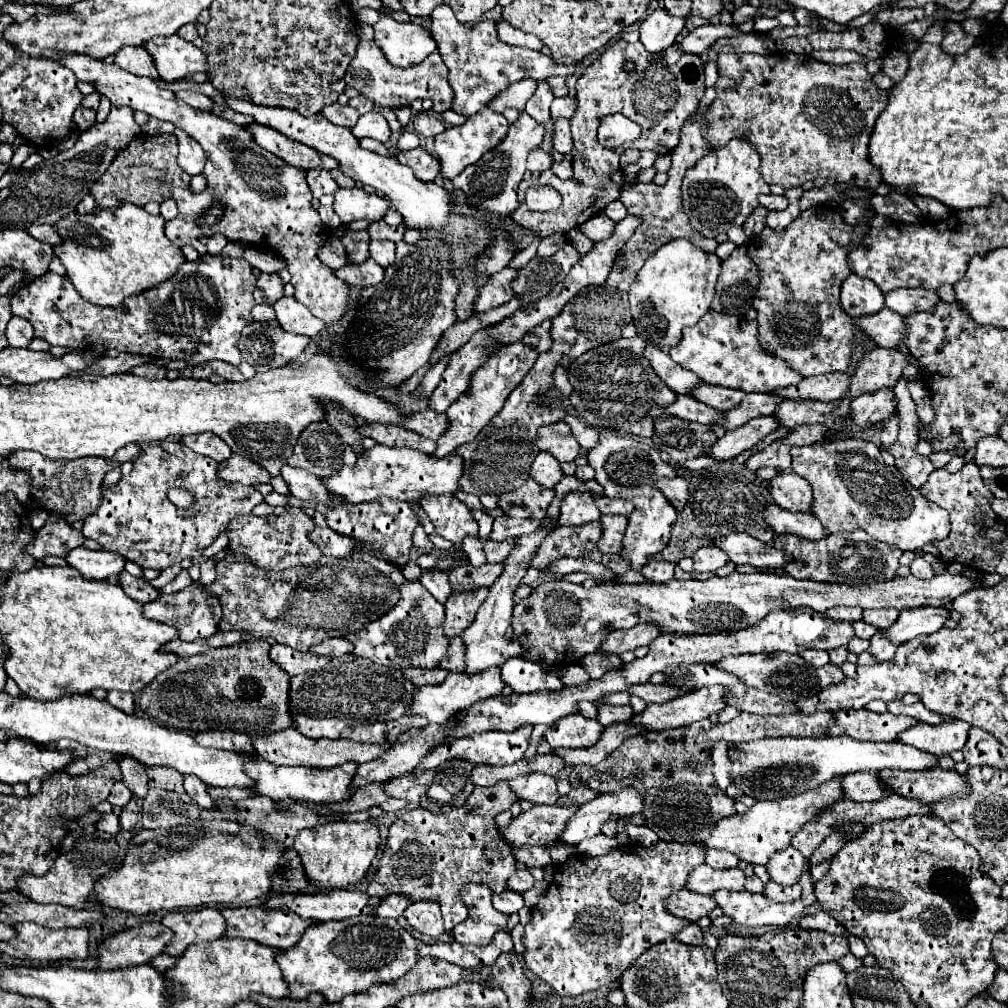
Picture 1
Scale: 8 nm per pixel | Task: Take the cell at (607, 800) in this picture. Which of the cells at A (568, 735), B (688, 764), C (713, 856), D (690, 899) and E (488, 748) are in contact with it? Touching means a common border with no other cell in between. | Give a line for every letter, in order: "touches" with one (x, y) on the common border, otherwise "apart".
A: apart
B: touches (626, 788)
C: apart
D: apart
E: apart

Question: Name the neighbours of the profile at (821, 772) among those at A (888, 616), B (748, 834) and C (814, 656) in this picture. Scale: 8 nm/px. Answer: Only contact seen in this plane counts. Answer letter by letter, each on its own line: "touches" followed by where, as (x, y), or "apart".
A: apart
B: touches (797, 793)
C: apart

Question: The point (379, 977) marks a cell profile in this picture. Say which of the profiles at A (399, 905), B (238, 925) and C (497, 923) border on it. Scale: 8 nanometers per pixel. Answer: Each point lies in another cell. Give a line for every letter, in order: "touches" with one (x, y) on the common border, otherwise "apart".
A: touches (385, 917)
B: touches (299, 939)
C: touches (479, 945)

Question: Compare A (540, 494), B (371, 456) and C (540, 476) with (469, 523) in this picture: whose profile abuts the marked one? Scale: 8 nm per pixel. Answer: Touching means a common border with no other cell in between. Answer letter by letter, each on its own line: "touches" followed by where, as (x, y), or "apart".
A: apart
B: touches (435, 494)
C: apart

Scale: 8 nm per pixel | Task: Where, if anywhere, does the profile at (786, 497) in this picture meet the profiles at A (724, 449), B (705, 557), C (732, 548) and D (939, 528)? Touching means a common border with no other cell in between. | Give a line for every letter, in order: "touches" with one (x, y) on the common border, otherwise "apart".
A: apart
B: apart
C: apart
D: touches (810, 487)

